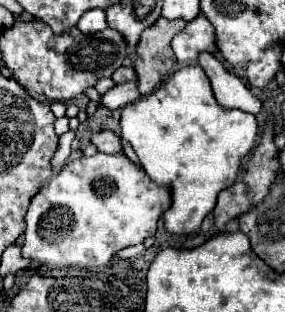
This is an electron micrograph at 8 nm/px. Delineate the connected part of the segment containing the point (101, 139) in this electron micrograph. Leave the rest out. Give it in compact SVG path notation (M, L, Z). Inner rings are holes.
M111 130L93 132L91 142L97 146L99 152L105 152L105 154L119 154L119 152L123 152L121 138L115 132L111 132Z

